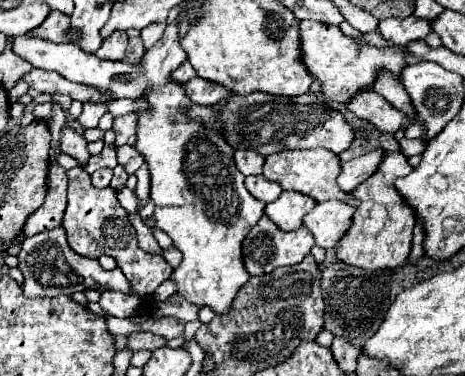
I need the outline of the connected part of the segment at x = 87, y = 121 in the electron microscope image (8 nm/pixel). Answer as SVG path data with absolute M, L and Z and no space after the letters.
M86 102L84 104L84 110L82 114L78 116L78 122L80 126L86 130L86 128L96 128L98 126L98 120L100 116L106 112L106 106L98 104L98 102Z

